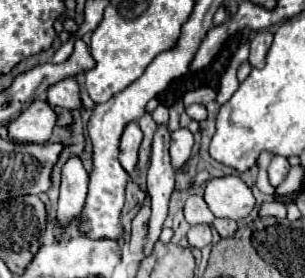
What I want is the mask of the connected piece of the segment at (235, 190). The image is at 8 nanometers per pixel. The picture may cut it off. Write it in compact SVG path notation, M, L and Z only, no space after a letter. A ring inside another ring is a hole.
M239 175L207 181L205 201L215 217L229 217L235 221L249 217L255 207L255 197Z

